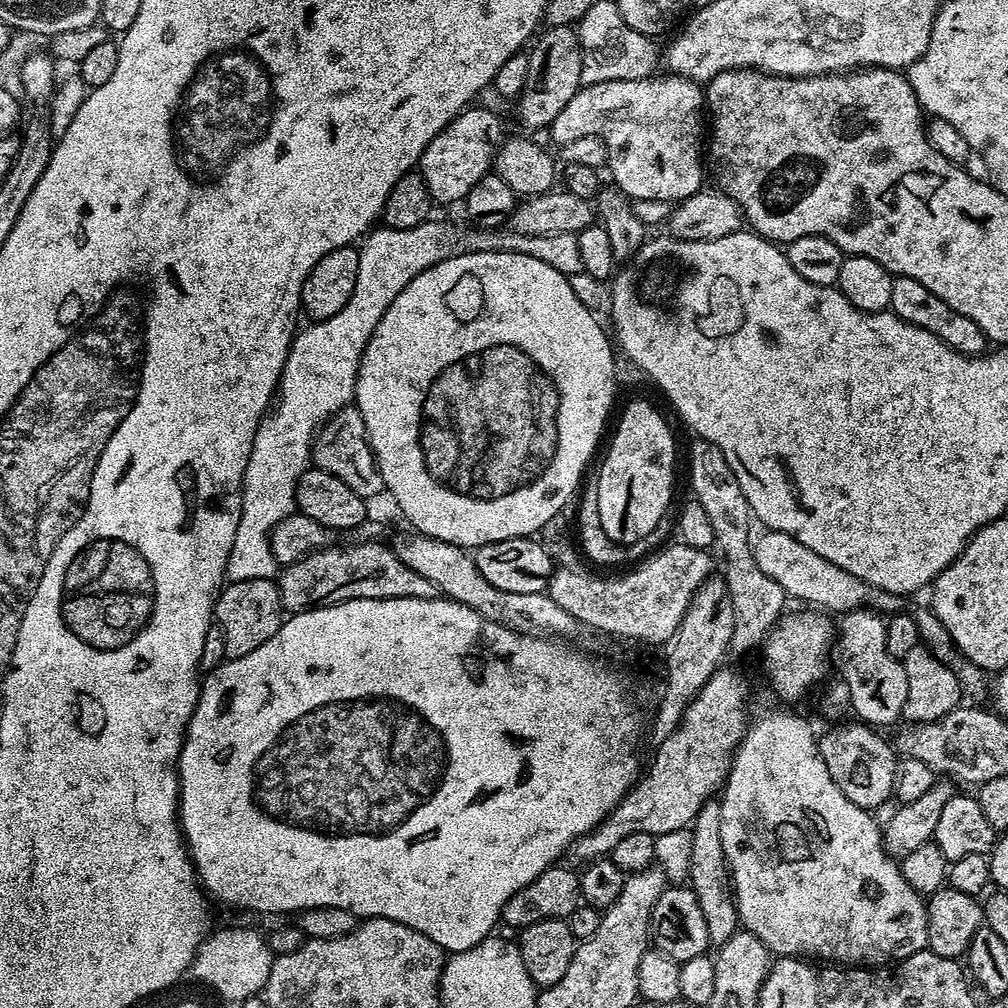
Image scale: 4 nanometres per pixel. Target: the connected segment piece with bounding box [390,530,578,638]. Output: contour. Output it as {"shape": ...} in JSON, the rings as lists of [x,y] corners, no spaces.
{"shape":[[[407,530],[401,536],[390,540],[390,547],[396,557],[410,570],[422,574],[422,578],[430,578],[434,582],[437,593],[447,599],[457,600],[459,604],[470,606],[484,620],[513,628],[516,632],[525,634],[543,634],[545,637],[568,638],[578,622],[554,598],[548,596],[547,591],[534,594],[510,594],[510,590],[498,590],[498,586],[490,586],[486,578],[482,578],[482,570],[478,570],[475,559],[465,549],[456,544],[447,544],[435,540],[432,536],[424,536],[421,532]]]}

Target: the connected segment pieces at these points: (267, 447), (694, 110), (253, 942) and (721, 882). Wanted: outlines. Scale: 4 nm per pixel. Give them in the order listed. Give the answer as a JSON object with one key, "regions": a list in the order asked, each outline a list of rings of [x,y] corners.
{"regions":[[[[429,218],[410,230],[380,226],[369,231],[358,248],[358,274],[354,278],[354,294],[350,294],[350,302],[346,302],[338,314],[309,323],[305,332],[295,333],[280,376],[274,410],[269,411],[258,426],[244,471],[240,489],[240,521],[234,534],[234,546],[230,546],[224,567],[229,581],[270,580],[277,575],[278,565],[272,556],[269,533],[296,508],[296,483],[309,467],[314,433],[322,422],[353,403],[356,375],[366,342],[382,320],[382,314],[386,314],[390,302],[394,302],[394,298],[398,298],[398,294],[402,294],[402,290],[406,290],[408,283],[422,274],[422,270],[451,256],[461,256],[463,252],[517,252],[538,258],[538,262],[554,266],[554,270],[569,278],[576,278],[584,272],[577,234],[522,236],[511,230],[488,230],[460,237],[448,232],[447,226],[436,219]]],[[[660,75],[582,86],[562,106],[550,133],[556,146],[584,135],[600,138],[607,152],[606,168],[612,171],[611,183],[628,198],[679,202],[701,191],[704,172],[706,176],[702,144],[700,148],[700,135],[706,132],[706,92],[685,76]]],[[[226,928],[215,932],[209,933],[196,951],[191,975],[194,974],[222,997],[233,1002],[261,993],[268,981],[274,959],[267,939],[250,928]]],[[[713,798],[703,804],[693,820],[690,831],[691,864],[688,867],[688,886],[692,889],[702,914],[707,922],[709,941],[716,946],[722,945],[737,931],[739,916],[730,889],[730,873],[724,860],[721,844],[721,804]]]]}

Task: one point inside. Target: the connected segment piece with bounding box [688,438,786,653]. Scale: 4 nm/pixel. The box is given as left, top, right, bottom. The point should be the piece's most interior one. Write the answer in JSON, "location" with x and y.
{"location":[757,602]}

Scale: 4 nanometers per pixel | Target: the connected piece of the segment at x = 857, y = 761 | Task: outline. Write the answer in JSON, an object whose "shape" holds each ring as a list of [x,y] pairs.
{"shape":[[[863,722],[846,723],[837,723],[825,736],[819,737],[820,753],[826,762],[826,770],[830,770],[830,778],[834,778],[838,790],[842,790],[842,794],[846,794],[850,802],[873,810],[894,796],[898,753],[889,741],[887,744],[876,733],[879,731],[875,727]]]}

